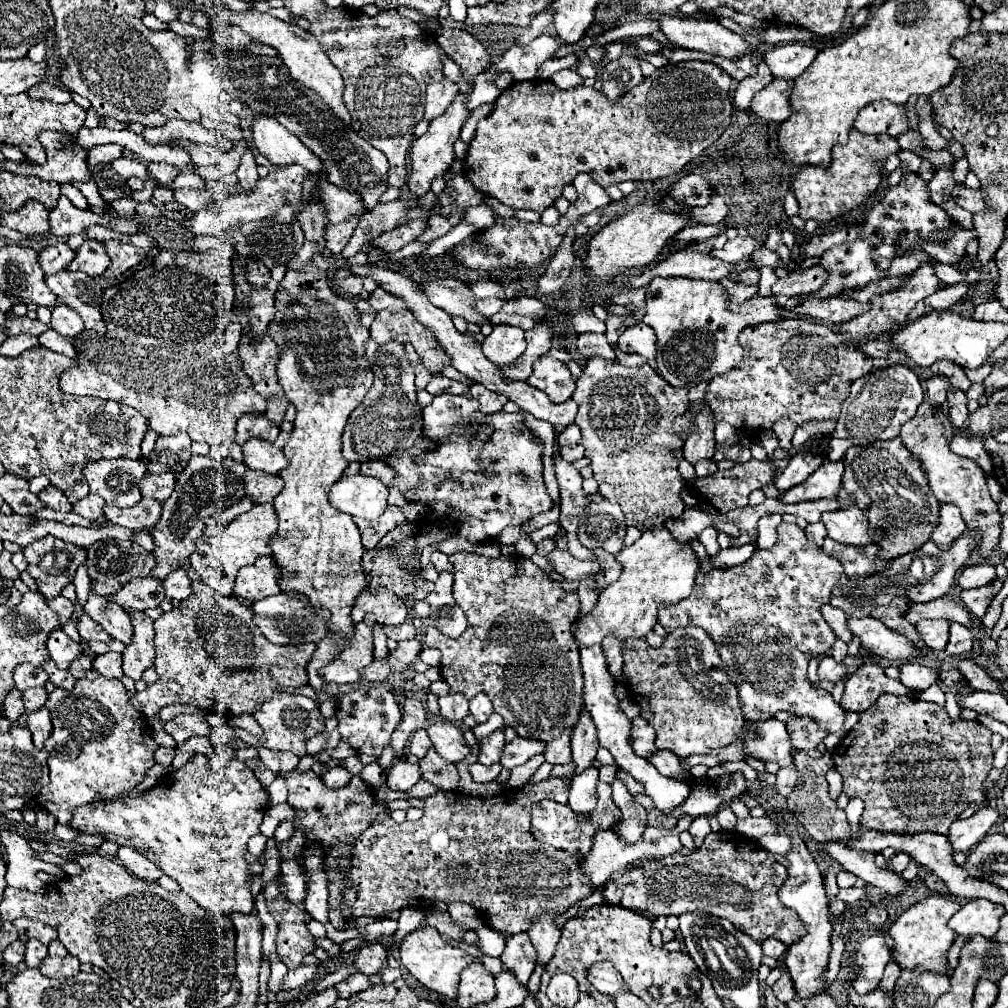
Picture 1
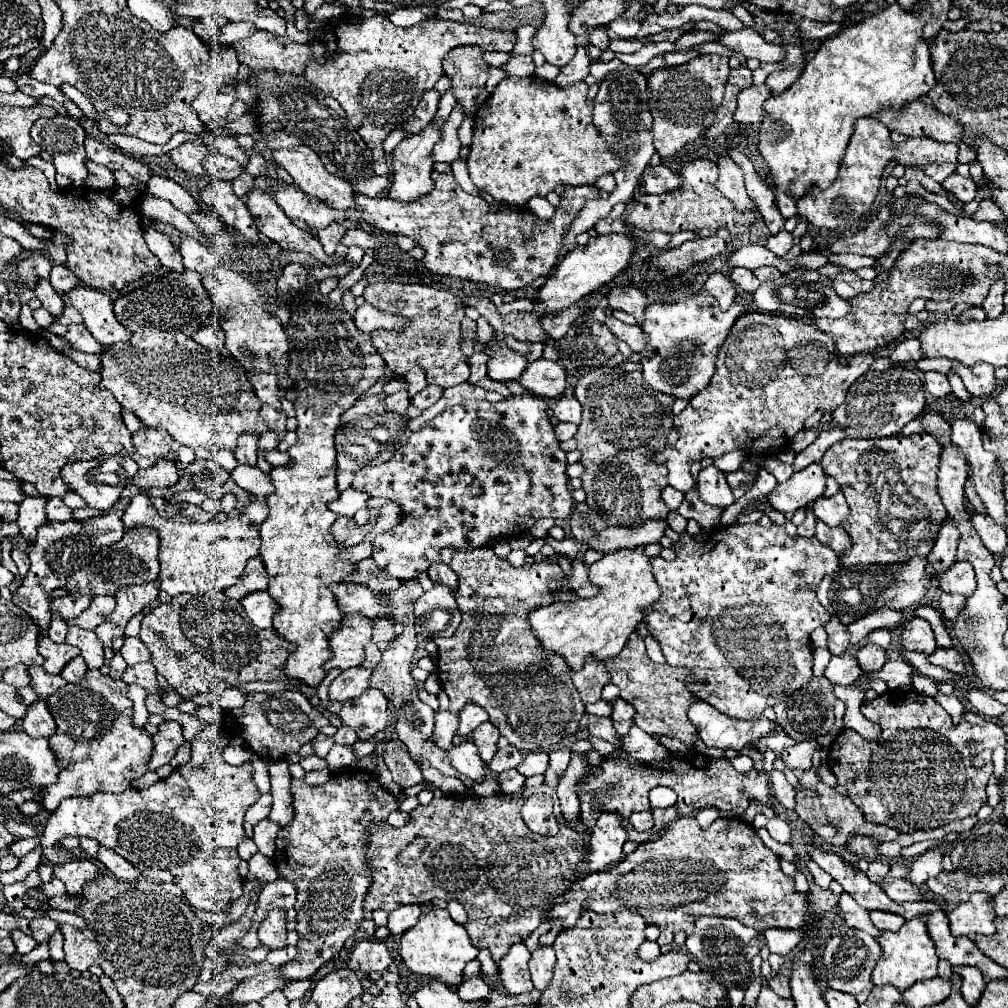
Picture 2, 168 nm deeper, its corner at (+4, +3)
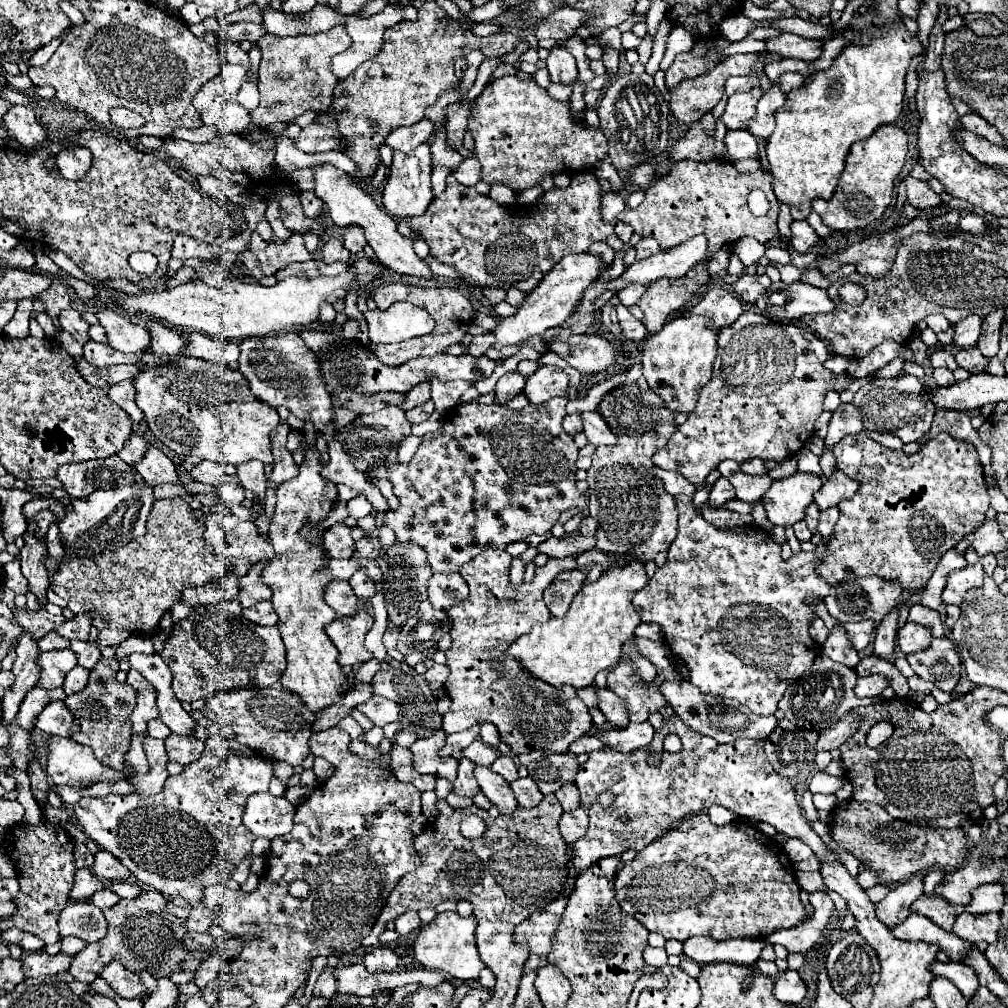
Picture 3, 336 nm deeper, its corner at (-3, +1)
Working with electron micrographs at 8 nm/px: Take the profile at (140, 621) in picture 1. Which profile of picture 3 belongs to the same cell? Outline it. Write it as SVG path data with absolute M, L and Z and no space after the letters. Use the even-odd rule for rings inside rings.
M148 687L144 691L138 693L138 705L136 709L132 711L130 715L130 721L132 721L132 731L134 733L142 733L146 731L146 723L150 719L156 719L160 713L158 713L158 705L156 705L156 689L154 687Z

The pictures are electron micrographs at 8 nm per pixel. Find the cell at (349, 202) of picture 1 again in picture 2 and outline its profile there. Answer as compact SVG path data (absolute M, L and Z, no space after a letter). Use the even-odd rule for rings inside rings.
M433 171L433 181L435 189L423 195L419 201L401 203L389 197L371 199L357 195L359 209L349 211L331 209L323 201L303 193L297 185L277 183L273 185L273 195L289 219L303 219L311 229L319 231L333 221L351 219L387 233L409 235L425 249L423 265L431 273L453 275L475 283L489 283L505 291L523 289L537 277L547 275L559 257L559 247L549 247L549 241L561 241L567 233L567 227L571 225L571 219L575 217L575 211L579 211L587 199L599 197L599 189L593 185L565 187L561 201L555 207L555 215L551 221L543 221L527 207L499 207L491 211L483 199L463 191L451 173Z

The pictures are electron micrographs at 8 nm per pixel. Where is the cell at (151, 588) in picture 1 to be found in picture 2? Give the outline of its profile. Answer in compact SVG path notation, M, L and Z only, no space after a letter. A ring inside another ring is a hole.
M107 595L107 597L95 597L95 599L91 601L91 605L89 605L79 617L75 617L73 621L69 619L67 625L77 625L77 627L81 627L81 629L93 631L93 629L95 629L97 625L101 625L103 619L115 609L115 603L117 603L117 599L111 597L111 595Z

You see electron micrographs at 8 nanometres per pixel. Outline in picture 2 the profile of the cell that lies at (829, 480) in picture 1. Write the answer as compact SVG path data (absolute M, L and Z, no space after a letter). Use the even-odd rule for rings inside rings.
M809 465L803 471L793 473L785 483L779 483L773 491L767 493L767 501L773 509L781 513L797 511L809 503L813 503L817 497L821 497L825 491L825 473L821 465Z

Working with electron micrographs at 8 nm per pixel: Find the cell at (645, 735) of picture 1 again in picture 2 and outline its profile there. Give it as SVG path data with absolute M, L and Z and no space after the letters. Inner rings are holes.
M617 697L617 699L613 699L613 701L607 701L611 707L613 707L613 713L611 713L611 721L613 721L613 727L615 727L615 731L623 737L623 735L627 735L629 733L629 729L633 727L633 707L627 703L627 701L623 701L621 697Z

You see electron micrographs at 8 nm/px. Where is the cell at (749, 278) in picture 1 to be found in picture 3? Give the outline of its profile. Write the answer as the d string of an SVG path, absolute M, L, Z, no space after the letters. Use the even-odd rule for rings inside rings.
M744 273L744 275L732 285L732 291L734 291L744 303L756 303L756 301L766 293L766 289L758 283L758 277L756 277L756 275L748 275L748 273Z

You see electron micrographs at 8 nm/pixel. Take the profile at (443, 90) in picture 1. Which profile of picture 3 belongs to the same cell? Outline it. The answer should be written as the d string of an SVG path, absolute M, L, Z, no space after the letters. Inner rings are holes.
M422 119L410 127L398 127L394 129L394 133L388 135L386 145L390 145L392 149L400 149L404 153L416 149L420 143L428 141L428 137L434 131L434 123L430 119Z

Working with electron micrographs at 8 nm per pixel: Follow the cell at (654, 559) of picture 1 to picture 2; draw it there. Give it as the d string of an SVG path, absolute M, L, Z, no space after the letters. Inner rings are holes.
M643 547L621 549L617 553L605 555L589 569L589 583L599 587L595 597L577 599L575 603L557 601L531 611L531 631L541 643L543 653L547 653L545 659L549 659L549 655L561 655L571 671L579 671L583 669L587 657L605 661L613 655L619 655L629 635L645 617L641 609L649 607L661 597L661 589L655 583L649 561L651 559L643 553Z

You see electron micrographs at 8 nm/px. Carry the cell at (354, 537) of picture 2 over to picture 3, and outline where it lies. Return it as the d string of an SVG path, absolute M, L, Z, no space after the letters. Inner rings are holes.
M336 523L324 533L324 549L334 559L348 559L354 551L354 541L350 535L350 527L346 523Z

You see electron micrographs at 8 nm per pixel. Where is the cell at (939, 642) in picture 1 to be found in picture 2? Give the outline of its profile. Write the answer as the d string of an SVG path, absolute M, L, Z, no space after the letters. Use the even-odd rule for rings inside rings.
M911 617L901 625L901 639L907 651L923 651L929 655L937 647L931 625L919 617Z

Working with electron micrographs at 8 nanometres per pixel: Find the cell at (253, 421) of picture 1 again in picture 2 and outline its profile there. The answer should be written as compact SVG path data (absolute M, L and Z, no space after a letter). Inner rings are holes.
M241 435L237 449L235 449L235 459L245 465L257 465L257 435Z

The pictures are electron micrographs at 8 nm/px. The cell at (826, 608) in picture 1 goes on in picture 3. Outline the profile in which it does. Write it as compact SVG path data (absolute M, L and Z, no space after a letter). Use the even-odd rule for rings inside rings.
M836 623L834 629L830 631L828 639L826 639L824 645L822 645L822 651L824 651L832 661L842 663L842 665L846 665L846 667L850 667L850 669L854 669L854 665L858 665L858 661L860 661L858 651L852 647L850 637L848 637L846 629L844 629L840 623Z

